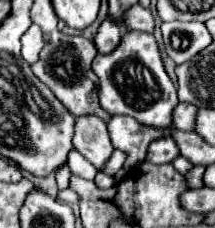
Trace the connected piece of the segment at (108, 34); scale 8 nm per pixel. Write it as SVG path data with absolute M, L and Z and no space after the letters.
M106 19L106 21L100 25L94 43L96 43L96 47L98 47L98 51L100 51L102 55L108 55L108 53L112 53L112 49L116 49L116 45L120 43L120 37L122 37L120 27Z

